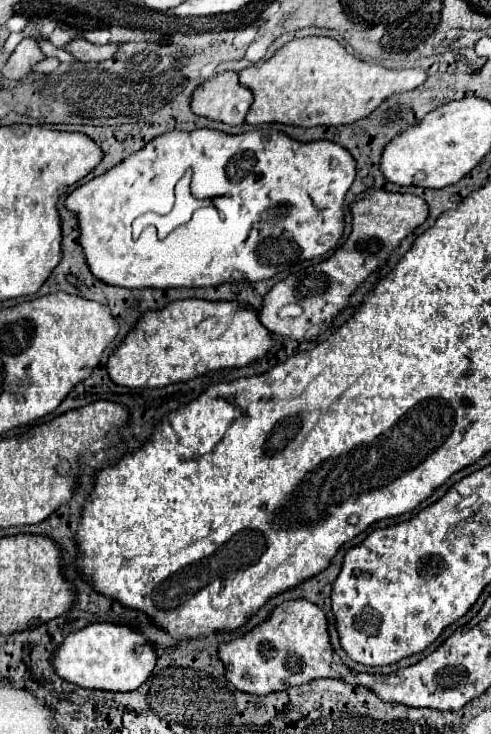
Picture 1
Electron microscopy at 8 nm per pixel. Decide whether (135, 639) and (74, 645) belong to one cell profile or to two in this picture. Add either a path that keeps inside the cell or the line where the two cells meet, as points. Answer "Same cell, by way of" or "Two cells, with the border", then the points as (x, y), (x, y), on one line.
Same cell, by way of (120, 648), (93, 639)

